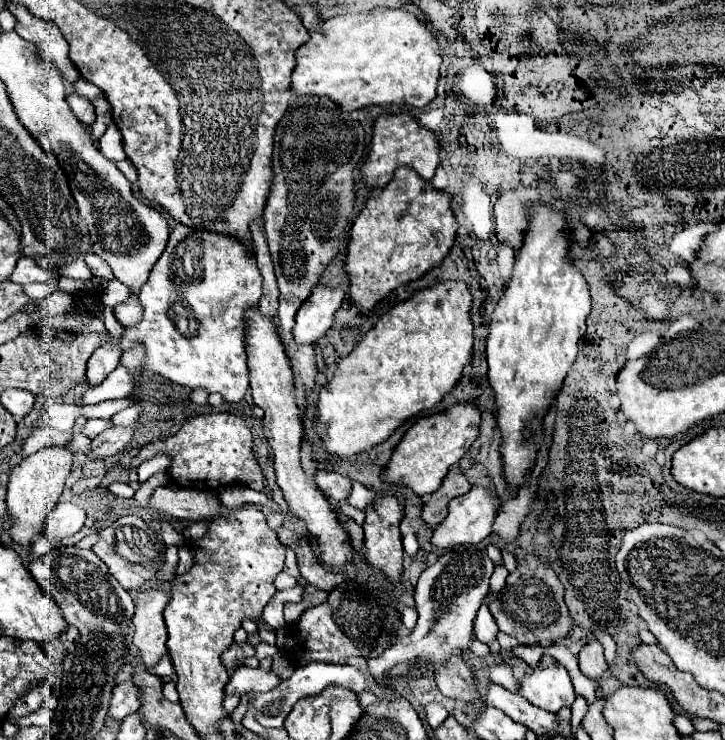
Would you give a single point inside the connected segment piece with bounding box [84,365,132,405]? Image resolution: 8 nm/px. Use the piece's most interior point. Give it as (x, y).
(118, 384)

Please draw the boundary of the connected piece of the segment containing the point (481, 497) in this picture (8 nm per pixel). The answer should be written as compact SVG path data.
M472 487L468 493L452 499L448 503L448 515L442 523L434 527L430 543L438 549L450 549L456 545L470 545L470 543L480 543L484 537L492 533L492 525L496 519L496 503L488 487Z

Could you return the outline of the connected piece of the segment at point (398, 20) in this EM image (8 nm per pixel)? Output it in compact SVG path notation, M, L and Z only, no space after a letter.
M378 7L370 13L348 13L332 17L320 25L320 31L310 31L310 41L296 51L296 67L290 87L296 95L328 97L346 113L368 105L424 107L436 97L440 63L440 45L428 25L420 23L412 13L402 9Z

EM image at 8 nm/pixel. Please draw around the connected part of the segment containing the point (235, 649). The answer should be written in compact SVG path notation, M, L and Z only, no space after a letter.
M232 643L230 649L222 653L222 663L224 663L226 669L234 669L240 661L244 661L248 657L254 657L254 647L252 645L248 645L248 643L242 643L242 645Z

